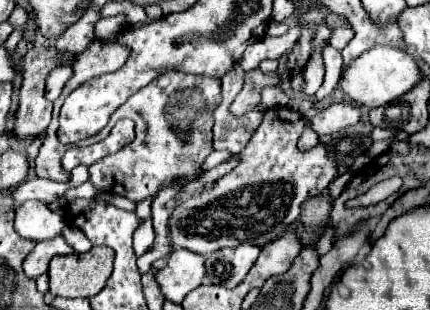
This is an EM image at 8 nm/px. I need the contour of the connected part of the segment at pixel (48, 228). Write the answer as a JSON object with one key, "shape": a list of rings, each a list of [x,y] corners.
{"shape":[[[42,200],[24,202],[16,208],[16,232],[22,238],[40,242],[54,236],[60,236],[60,230],[64,228],[64,218],[50,210],[50,206]]]}

